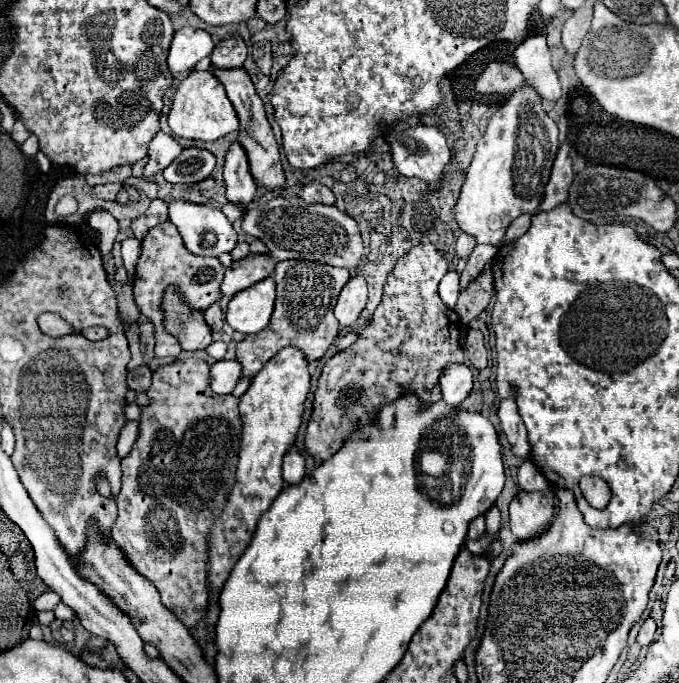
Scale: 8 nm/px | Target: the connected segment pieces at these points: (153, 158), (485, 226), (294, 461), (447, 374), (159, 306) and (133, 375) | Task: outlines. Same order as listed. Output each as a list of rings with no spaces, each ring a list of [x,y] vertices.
[[[157,132],[149,142],[149,162],[145,166],[145,176],[163,172],[179,154],[181,146],[177,144],[177,140],[165,132]]]
[[[525,82],[511,92],[505,104],[489,118],[487,130],[477,142],[453,212],[459,228],[475,236],[477,244],[501,244],[505,230],[517,216],[537,210],[557,154],[557,144],[557,124],[545,114],[541,96]]]
[[[289,448],[289,452],[283,456],[283,478],[287,484],[297,484],[305,476],[305,458],[299,452],[299,448]]]
[[[447,364],[441,372],[441,392],[449,406],[459,406],[473,388],[471,370],[465,364]]]
[[[169,220],[151,228],[147,236],[143,238],[141,246],[141,258],[137,262],[135,270],[135,284],[133,284],[133,296],[135,304],[145,314],[153,326],[155,326],[155,356],[157,358],[177,358],[181,354],[179,340],[171,340],[171,334],[163,326],[163,294],[169,284],[177,286],[181,296],[185,296],[185,302],[189,302],[191,308],[195,310],[207,310],[213,302],[221,298],[219,294],[219,284],[223,280],[225,268],[217,258],[203,258],[203,256],[193,256],[191,252],[185,250],[183,240]]]
[[[139,366],[135,370],[129,370],[127,372],[127,386],[131,390],[135,390],[137,404],[139,406],[147,406],[149,404],[147,390],[151,386],[151,370],[149,370],[149,366]]]

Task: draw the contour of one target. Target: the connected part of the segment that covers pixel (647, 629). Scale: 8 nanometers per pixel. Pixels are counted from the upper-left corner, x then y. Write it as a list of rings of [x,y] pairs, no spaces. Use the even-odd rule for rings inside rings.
[[[647,618],[639,630],[639,636],[637,636],[637,642],[641,646],[649,646],[653,642],[653,636],[655,636],[655,630],[657,630],[657,624],[653,618]]]

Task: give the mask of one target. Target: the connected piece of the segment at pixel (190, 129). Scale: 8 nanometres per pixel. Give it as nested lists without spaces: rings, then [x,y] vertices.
[[[193,70],[177,88],[167,122],[175,136],[187,140],[217,140],[227,136],[229,132],[239,130],[239,118],[225,94],[223,84],[215,78],[213,72],[197,72],[197,70]]]

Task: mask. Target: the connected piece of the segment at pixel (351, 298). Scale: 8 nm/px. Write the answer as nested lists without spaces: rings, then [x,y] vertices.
[[[355,276],[345,284],[345,288],[339,294],[335,306],[335,318],[339,320],[339,324],[351,326],[365,308],[365,302],[367,302],[367,282],[365,278]]]

